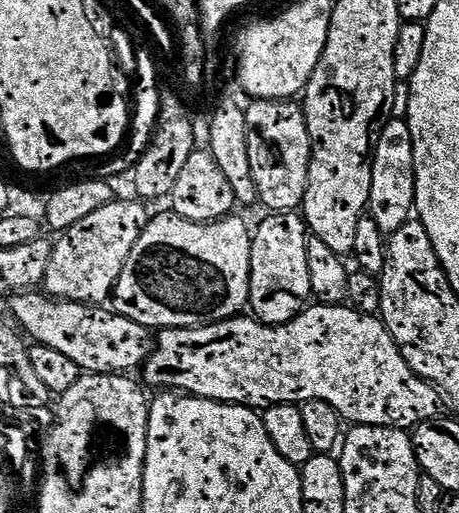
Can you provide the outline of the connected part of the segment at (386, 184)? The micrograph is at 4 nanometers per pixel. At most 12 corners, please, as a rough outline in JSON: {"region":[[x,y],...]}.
{"region":[[390,118],[371,158],[370,218],[384,235],[415,203],[412,134]]}

